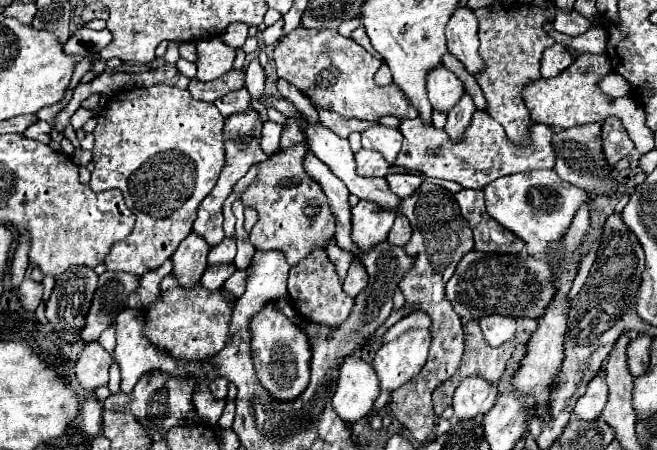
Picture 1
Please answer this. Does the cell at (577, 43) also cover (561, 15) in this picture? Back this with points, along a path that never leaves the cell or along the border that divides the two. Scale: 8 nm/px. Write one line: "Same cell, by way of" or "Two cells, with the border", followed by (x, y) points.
Two cells, with the border (552, 22), (552, 27), (556, 31), (570, 37), (577, 37), (587, 33), (590, 25)

